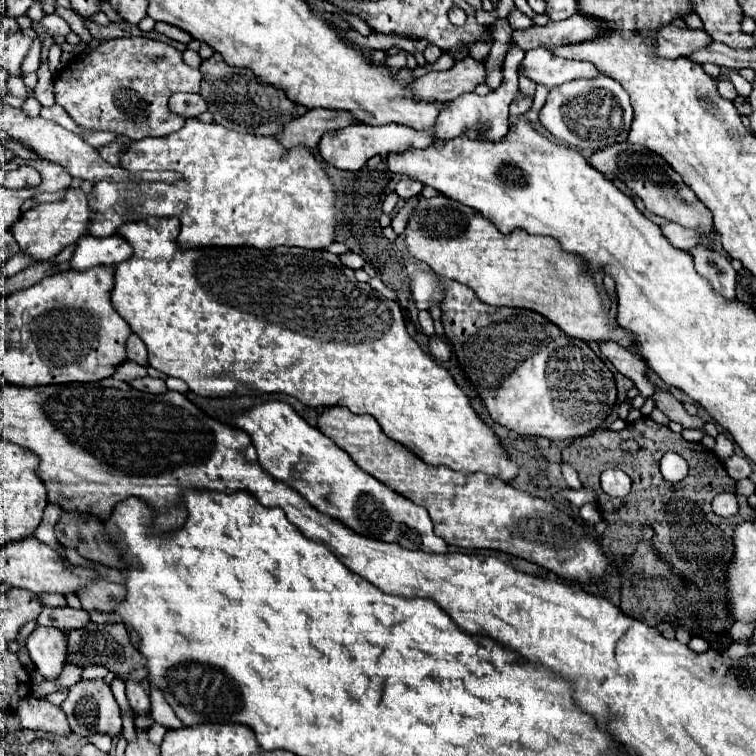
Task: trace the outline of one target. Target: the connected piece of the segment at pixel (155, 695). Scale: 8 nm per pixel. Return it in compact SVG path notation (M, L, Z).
M151 689L151 717L155 723L169 727L169 729L179 729L183 725L181 719L175 715L175 711L167 705L159 689Z

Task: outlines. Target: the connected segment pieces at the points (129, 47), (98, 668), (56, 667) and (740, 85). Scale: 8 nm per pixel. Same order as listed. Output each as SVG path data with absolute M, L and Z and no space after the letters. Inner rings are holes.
M147 37L103 41L95 51L77 55L67 67L55 77L55 103L85 129L113 131L133 141L179 131L185 119L173 113L167 101L173 93L199 93L201 87L199 69L189 67L179 49Z
M90 665L83 670L82 680L103 679L108 673L102 665Z
M37 625L25 641L33 663L43 673L45 679L55 679L63 669L63 663L65 663L63 635L65 633L57 627Z
M723 69L723 73L729 77L729 81L735 85L739 97L749 97L751 93L751 83L747 79L743 79L735 69Z

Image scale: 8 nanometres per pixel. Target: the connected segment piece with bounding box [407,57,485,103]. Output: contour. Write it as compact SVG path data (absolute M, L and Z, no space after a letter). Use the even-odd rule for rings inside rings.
M465 57L461 61L455 61L455 65L449 71L429 71L427 75L407 83L407 89L417 101L435 103L469 93L475 89L475 85L483 83L483 79L485 79L483 61Z

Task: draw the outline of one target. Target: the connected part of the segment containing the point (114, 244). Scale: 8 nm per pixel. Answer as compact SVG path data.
M83 235L75 243L73 257L69 261L73 271L87 271L97 265L115 265L121 263L131 255L131 245L119 237L93 237L93 235Z

